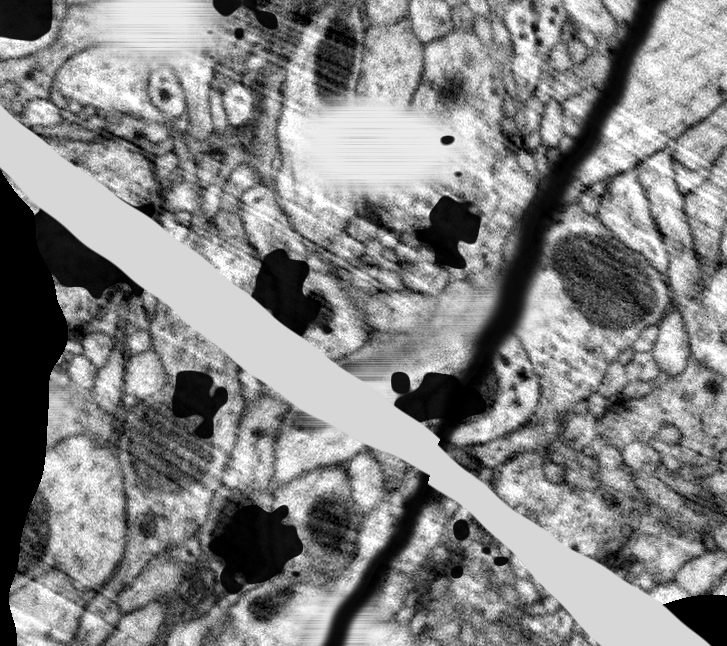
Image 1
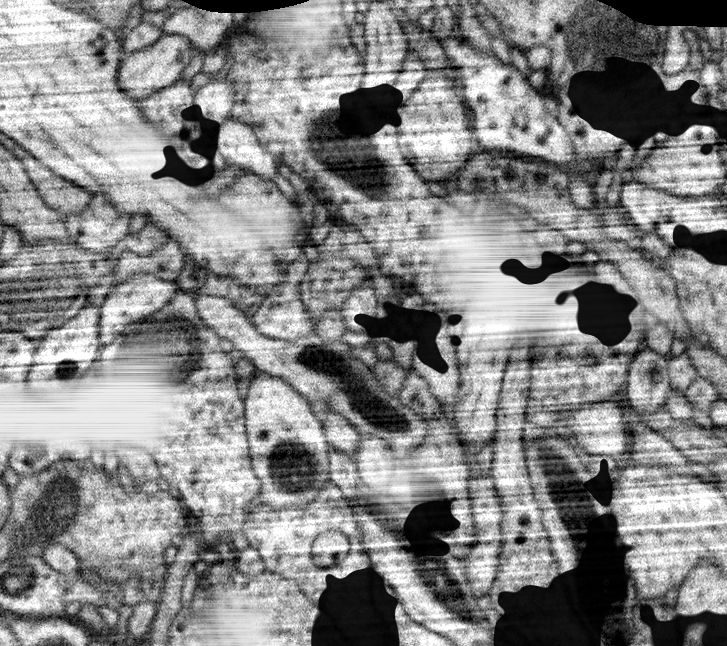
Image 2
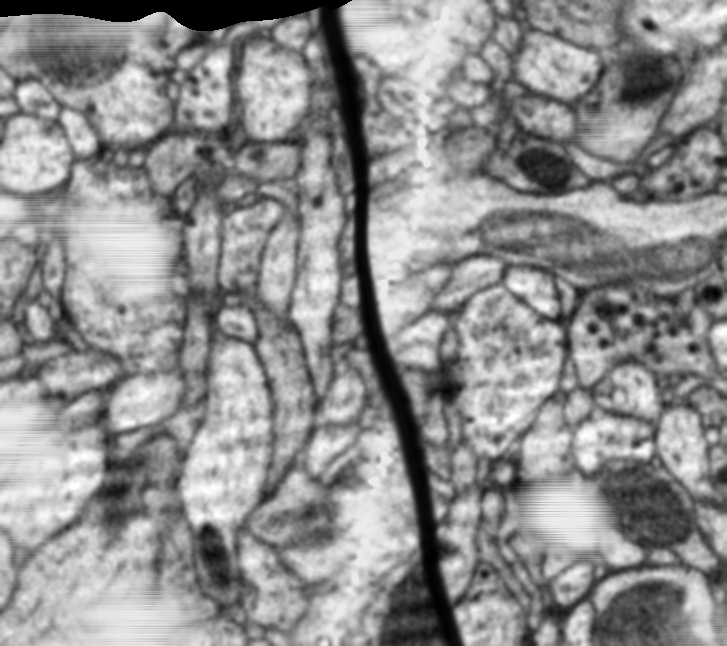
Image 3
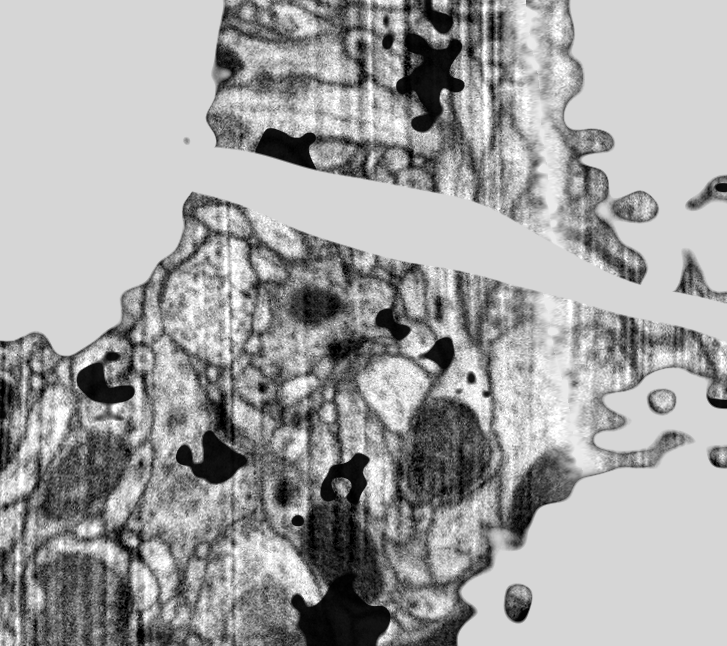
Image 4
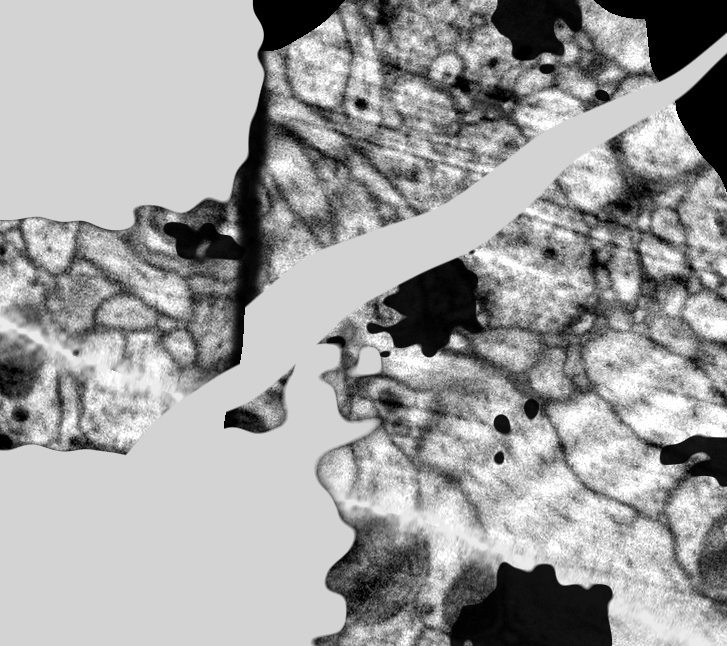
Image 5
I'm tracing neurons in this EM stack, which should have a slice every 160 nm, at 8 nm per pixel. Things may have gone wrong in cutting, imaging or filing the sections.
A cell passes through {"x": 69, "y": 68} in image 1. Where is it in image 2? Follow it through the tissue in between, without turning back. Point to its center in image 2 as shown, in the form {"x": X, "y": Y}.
{"x": 685, "y": 164}

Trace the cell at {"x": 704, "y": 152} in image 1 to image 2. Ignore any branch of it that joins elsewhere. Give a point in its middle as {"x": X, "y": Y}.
{"x": 64, "y": 197}

